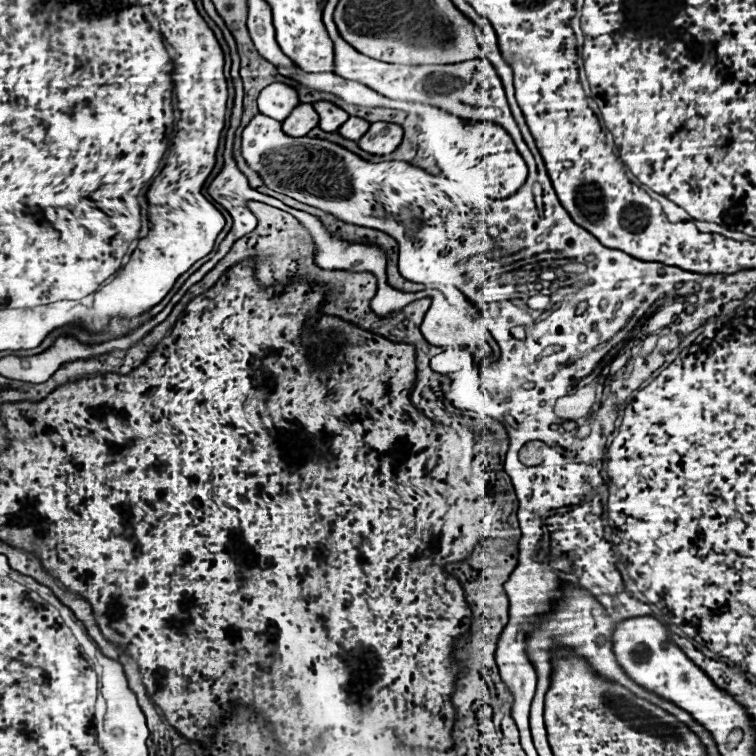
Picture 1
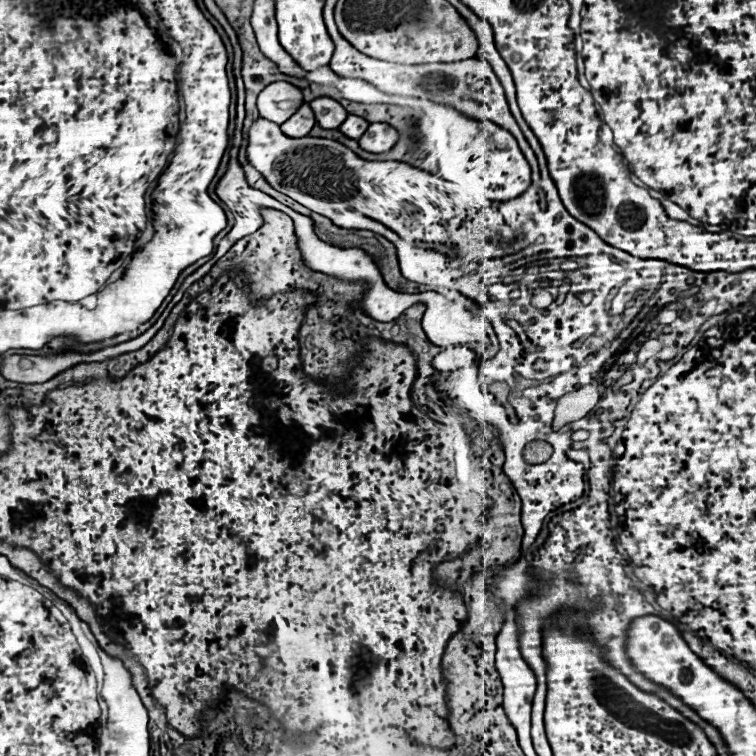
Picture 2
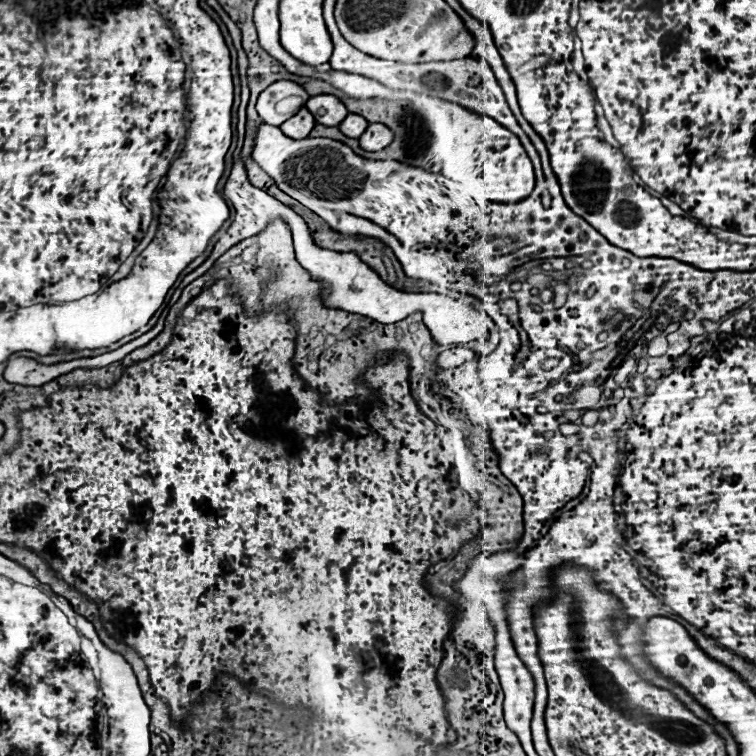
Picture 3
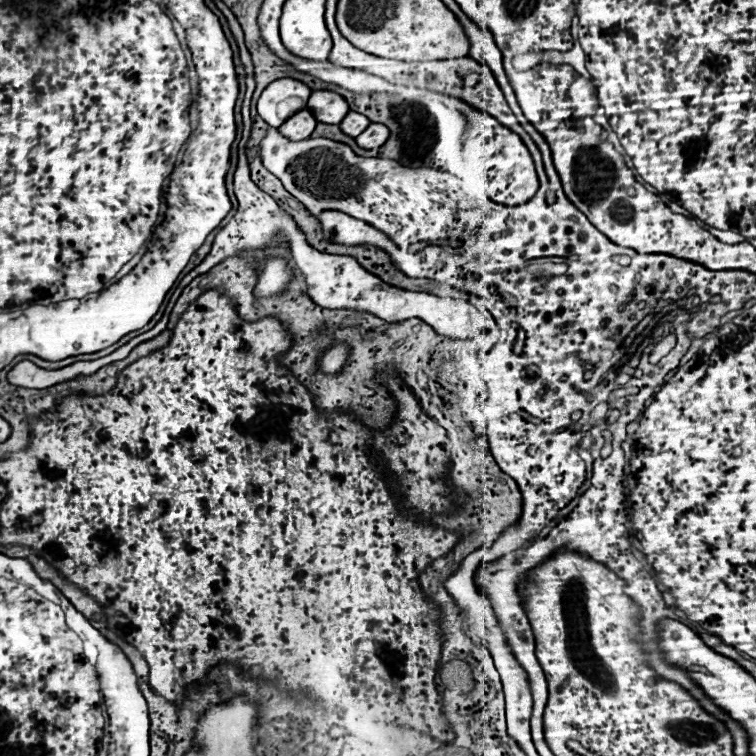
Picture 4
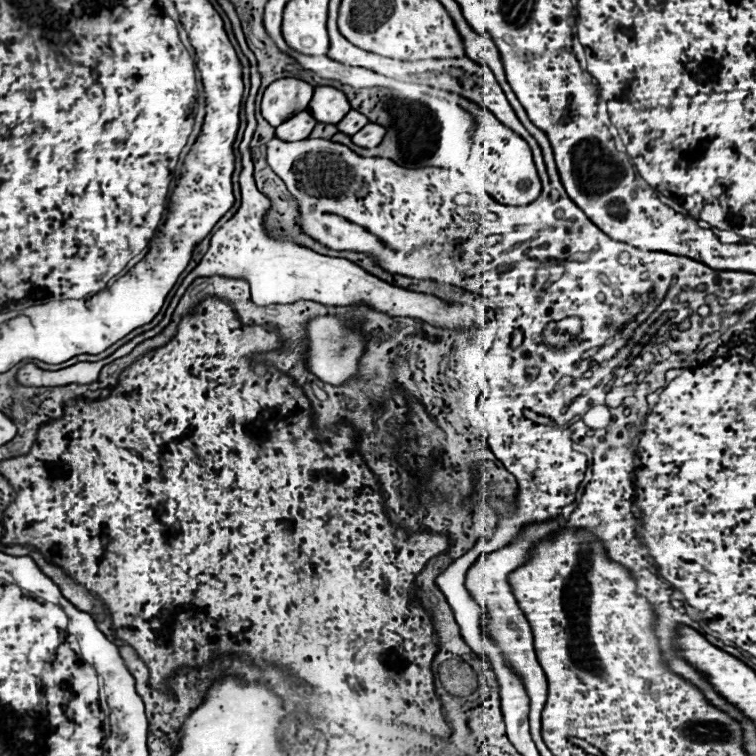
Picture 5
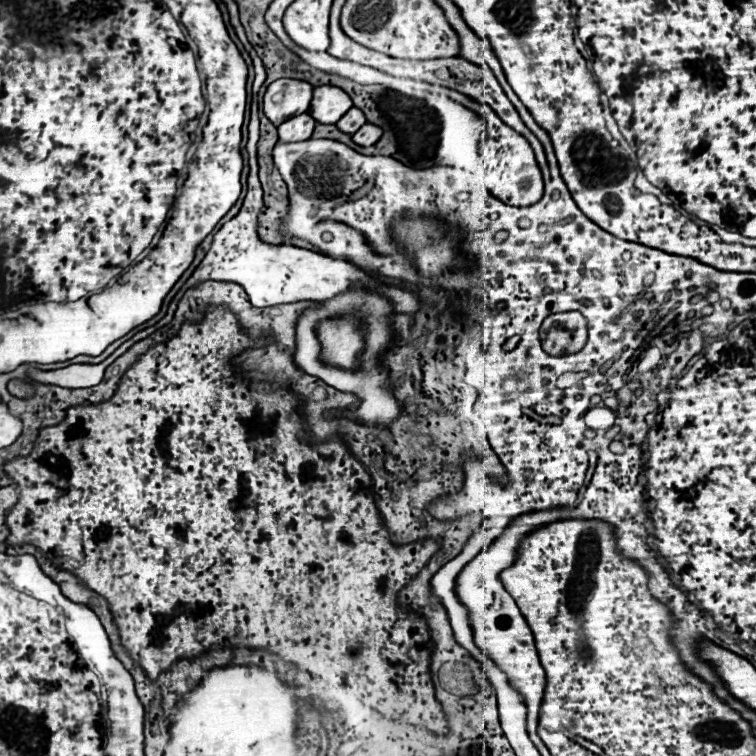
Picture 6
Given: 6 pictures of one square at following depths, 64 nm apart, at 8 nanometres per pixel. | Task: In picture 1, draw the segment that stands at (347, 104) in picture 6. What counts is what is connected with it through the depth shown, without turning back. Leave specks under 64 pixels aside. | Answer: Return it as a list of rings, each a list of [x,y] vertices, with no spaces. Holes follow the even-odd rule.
[[[320,100],[320,102],[316,102],[316,104],[312,104],[314,106],[314,110],[318,112],[318,116],[320,116],[320,128],[324,130],[324,132],[336,132],[346,120],[348,120],[348,114],[342,110],[342,108],[338,108],[336,104],[332,104],[332,102],[326,102],[326,100]]]

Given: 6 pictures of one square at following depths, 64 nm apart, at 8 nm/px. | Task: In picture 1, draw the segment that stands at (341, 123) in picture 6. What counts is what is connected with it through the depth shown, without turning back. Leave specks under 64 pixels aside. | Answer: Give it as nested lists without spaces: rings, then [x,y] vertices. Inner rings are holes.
[[[350,116],[350,120],[346,120],[346,124],[342,124],[342,128],[338,128],[338,132],[346,140],[358,142],[362,138],[362,134],[368,130],[368,126],[370,126],[370,122],[362,120],[362,118],[356,118],[356,116]]]

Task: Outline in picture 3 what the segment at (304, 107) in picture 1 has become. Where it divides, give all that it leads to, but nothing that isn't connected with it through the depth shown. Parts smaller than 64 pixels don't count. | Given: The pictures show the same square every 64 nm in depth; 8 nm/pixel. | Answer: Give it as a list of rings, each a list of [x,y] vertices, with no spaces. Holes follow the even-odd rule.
[[[302,108],[296,116],[292,116],[290,120],[286,120],[280,130],[288,136],[288,138],[294,138],[294,140],[302,140],[302,138],[308,138],[308,134],[312,132],[312,128],[316,126],[316,120],[314,116],[310,116],[310,112],[306,108]]]

